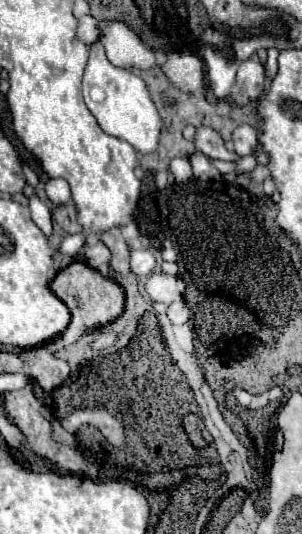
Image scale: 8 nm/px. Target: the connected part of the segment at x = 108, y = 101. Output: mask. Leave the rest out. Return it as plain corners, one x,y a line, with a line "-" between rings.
101,42
89,46
91,56
83,76
83,96
87,108
95,114
97,122
107,134
113,134
121,140
127,140
139,154
149,154
157,148
161,118
157,114
155,104
147,92
145,82
125,68
115,68
107,56

